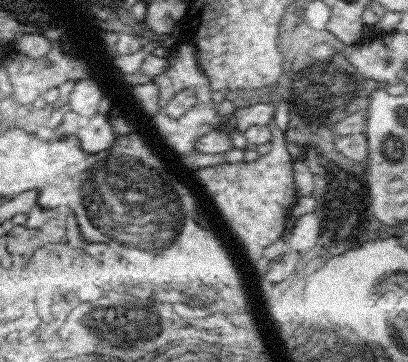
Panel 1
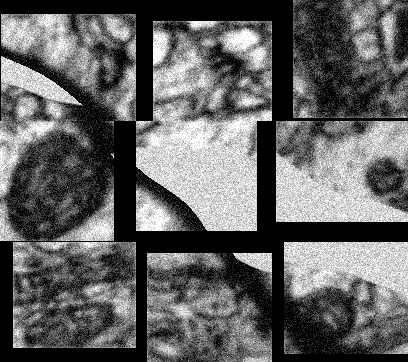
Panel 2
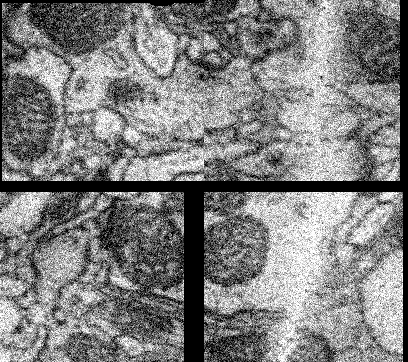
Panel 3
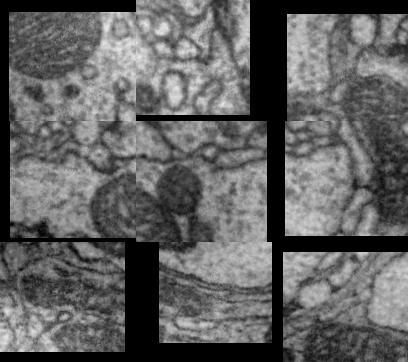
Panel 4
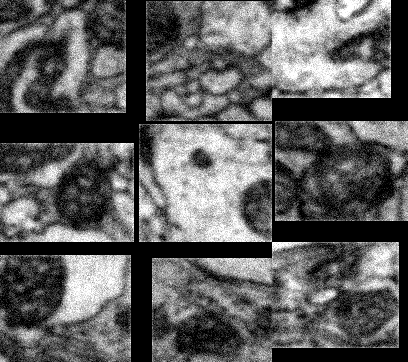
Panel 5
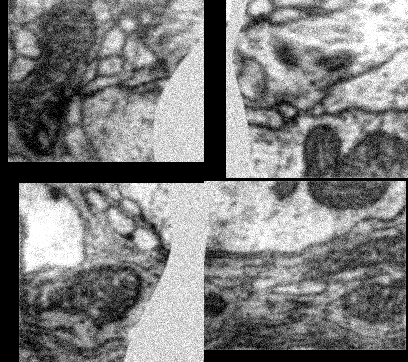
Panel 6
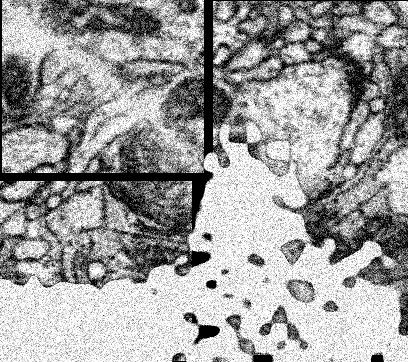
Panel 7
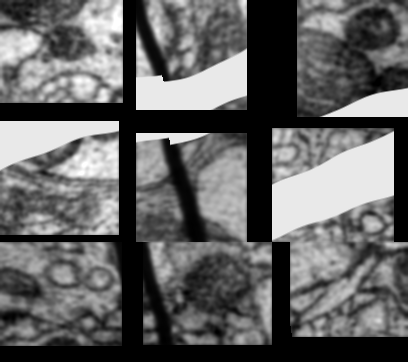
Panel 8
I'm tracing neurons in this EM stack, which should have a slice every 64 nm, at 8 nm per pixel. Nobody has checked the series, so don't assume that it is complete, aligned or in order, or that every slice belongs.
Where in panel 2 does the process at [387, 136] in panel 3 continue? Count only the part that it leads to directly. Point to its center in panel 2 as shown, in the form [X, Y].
[369, 45]

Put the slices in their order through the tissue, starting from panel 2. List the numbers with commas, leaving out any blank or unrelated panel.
2, 6, 4, 1, 8, 7, 5, 3

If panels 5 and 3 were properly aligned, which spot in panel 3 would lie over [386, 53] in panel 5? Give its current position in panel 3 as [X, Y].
[118, 98]

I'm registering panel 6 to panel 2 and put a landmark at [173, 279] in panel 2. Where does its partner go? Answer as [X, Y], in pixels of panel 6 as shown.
[281, 259]

